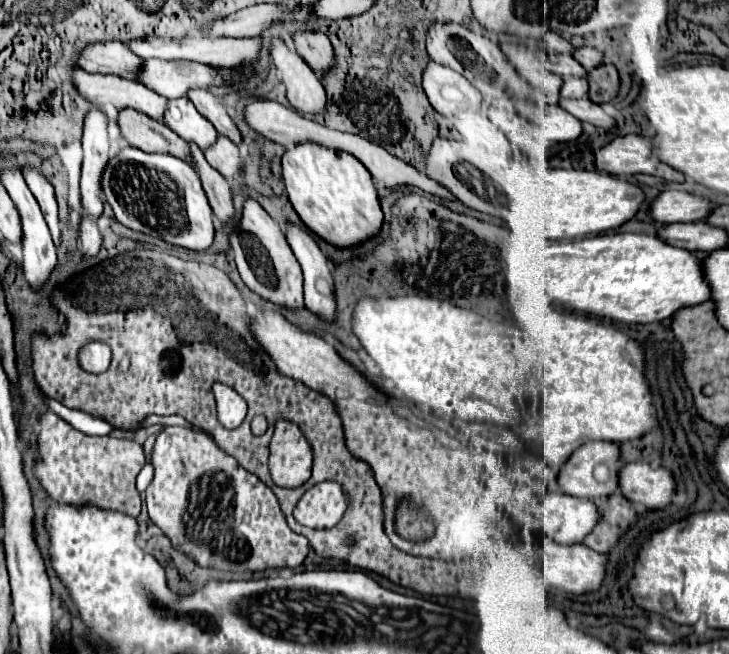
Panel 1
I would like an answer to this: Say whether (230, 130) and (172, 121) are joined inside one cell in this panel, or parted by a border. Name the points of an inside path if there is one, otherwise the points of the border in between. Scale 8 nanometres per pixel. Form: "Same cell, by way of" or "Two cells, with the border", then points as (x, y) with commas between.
Two cells, with the border (187, 97), (192, 101), (194, 107), (208, 121), (212, 122), (219, 135)

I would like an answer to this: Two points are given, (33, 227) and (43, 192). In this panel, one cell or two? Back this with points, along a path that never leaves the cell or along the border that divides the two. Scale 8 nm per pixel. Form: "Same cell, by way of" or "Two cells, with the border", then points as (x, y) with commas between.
Two cells, with the border (23, 172), (26, 185), (28, 185), (28, 189), (30, 189), (40, 206), (42, 215), (47, 223), (47, 228), (50, 230), (52, 241), (57, 248)

